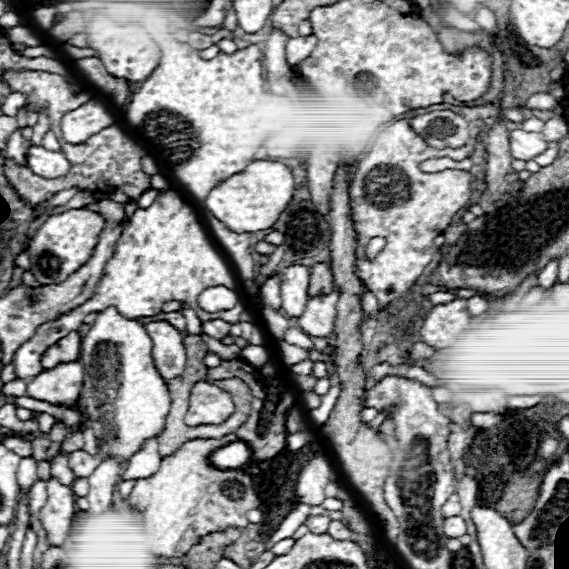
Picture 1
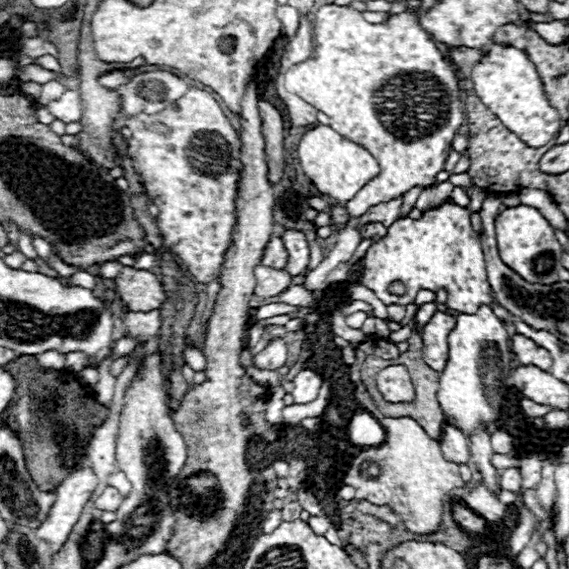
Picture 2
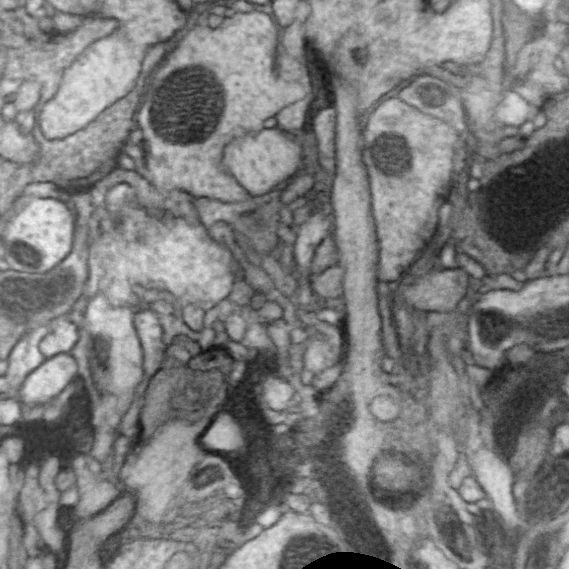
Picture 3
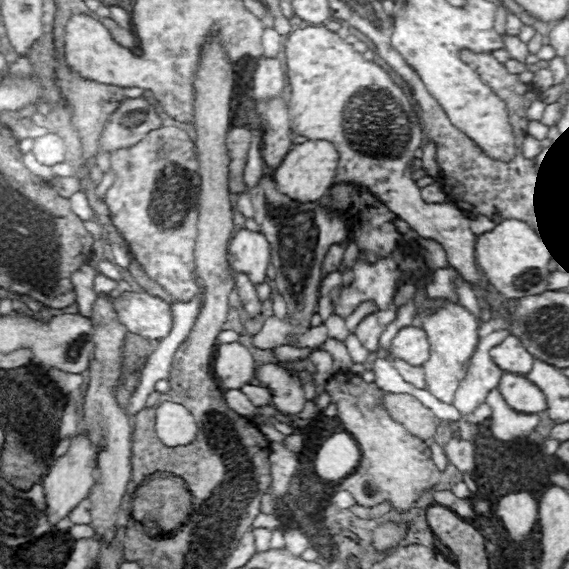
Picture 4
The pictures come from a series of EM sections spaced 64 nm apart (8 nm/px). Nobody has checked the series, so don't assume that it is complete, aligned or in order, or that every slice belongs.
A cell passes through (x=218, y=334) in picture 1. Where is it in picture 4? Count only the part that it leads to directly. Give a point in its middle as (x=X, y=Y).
(x=367, y=332)

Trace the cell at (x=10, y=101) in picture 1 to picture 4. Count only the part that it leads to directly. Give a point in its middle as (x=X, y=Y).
(x=552, y=115)

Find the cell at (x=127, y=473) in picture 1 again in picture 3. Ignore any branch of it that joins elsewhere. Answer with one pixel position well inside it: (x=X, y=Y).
(x=123, y=446)

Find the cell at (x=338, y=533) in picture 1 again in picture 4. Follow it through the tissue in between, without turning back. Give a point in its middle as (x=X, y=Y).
(x=244, y=550)

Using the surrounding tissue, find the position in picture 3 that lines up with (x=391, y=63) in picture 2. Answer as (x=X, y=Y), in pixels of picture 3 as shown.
(x=206, y=65)

